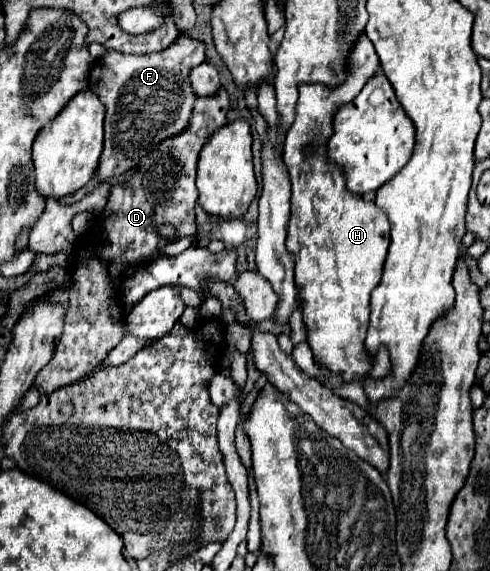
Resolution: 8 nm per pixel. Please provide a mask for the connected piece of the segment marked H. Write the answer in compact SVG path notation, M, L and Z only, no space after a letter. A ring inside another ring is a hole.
M362 35L350 53L350 77L344 85L336 89L318 83L300 85L296 121L288 129L284 141L284 161L292 183L292 215L286 247L294 253L296 261L296 285L304 307L308 345L316 361L330 371L340 371L348 383L354 375L360 379L366 373L370 377L382 377L390 371L386 353L378 353L370 359L364 349L370 293L382 277L382 265L390 243L390 223L372 201L346 189L342 171L326 161L326 141L332 135L332 117L336 109L352 101L378 67L380 59L374 45ZM306 145L310 145L314 153L310 151L310 155L304 155L302 147Z

